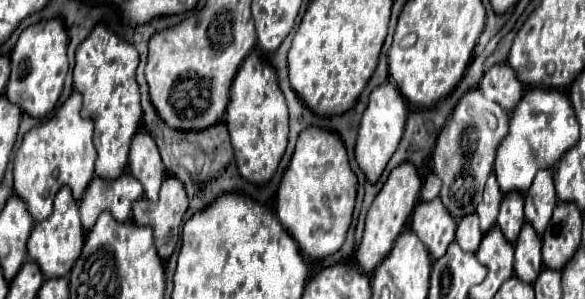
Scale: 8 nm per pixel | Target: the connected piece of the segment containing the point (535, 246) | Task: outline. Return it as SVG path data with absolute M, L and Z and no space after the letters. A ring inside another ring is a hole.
M526 221L522 225L522 231L516 241L516 259L514 259L514 271L524 283L532 283L534 277L542 271L542 241L538 233L534 233L534 227Z

